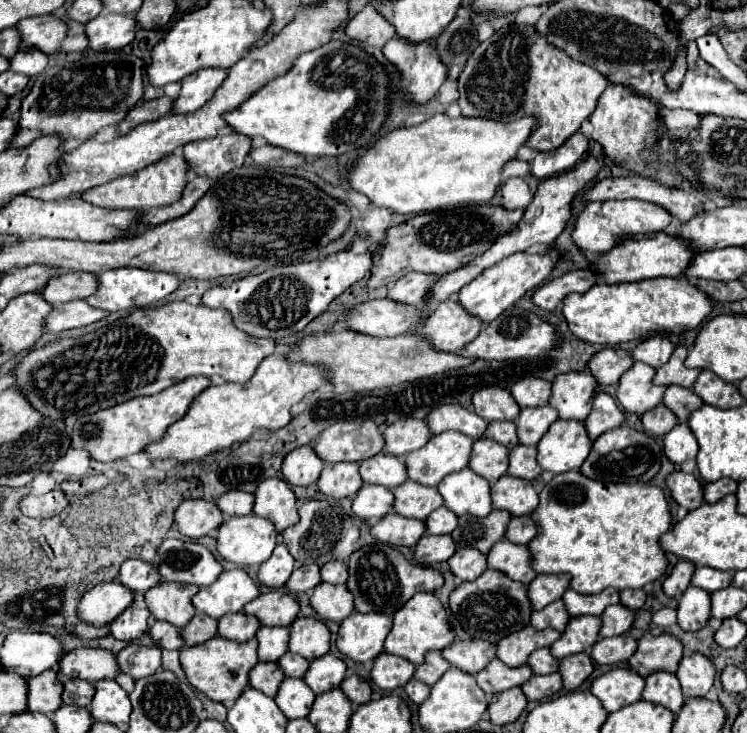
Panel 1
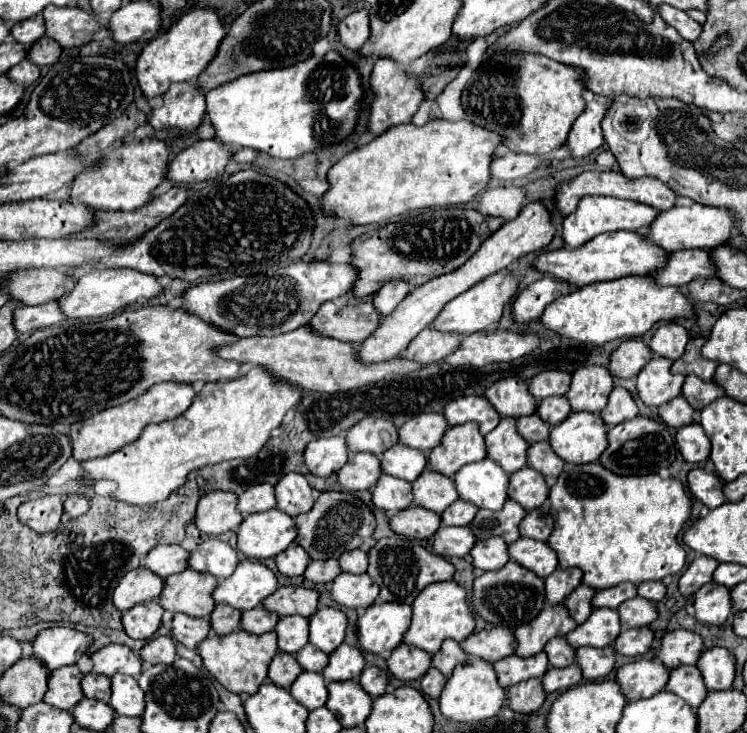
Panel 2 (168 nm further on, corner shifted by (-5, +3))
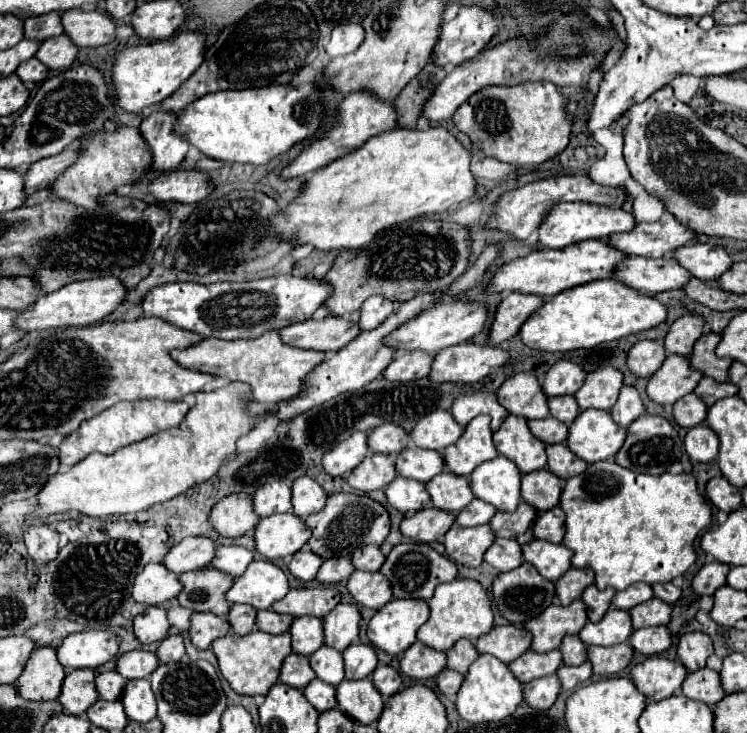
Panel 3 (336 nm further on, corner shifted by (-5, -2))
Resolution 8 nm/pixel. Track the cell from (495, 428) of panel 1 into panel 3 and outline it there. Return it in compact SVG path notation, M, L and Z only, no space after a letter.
M547 416L543 420L529 420L529 428L545 444L565 442L565 438L569 434L569 428L563 422L559 422L557 418L553 418L553 416Z

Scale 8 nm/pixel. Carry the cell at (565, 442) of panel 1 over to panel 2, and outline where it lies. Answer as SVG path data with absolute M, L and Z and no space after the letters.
M571 413L551 429L549 443L567 463L591 463L607 447L605 429L605 423L595 413Z

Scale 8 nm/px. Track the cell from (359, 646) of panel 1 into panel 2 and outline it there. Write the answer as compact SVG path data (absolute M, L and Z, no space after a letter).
M375 601L357 619L359 647L373 655L387 655L401 643L401 637L405 629L409 629L409 623L409 605Z

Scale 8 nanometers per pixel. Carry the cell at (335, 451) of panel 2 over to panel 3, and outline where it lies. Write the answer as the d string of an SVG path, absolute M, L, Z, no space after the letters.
M355 432L323 456L323 468L331 476L347 476L353 468L357 468L363 462L367 452L367 432Z

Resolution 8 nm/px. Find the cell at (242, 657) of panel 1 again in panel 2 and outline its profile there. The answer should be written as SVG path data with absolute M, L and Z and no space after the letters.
M235 631L229 633L225 637L219 637L215 633L211 633L209 637L205 637L199 647L197 647L201 659L203 659L203 667L209 671L209 675L213 675L227 691L237 693L237 695L253 695L259 685L263 683L263 679L267 677L267 667L273 659L273 655L277 653L277 639L271 633L263 633L263 635L251 635L247 631Z

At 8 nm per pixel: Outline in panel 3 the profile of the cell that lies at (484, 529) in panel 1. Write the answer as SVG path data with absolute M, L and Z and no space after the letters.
M521 502L515 512L497 512L489 526L497 534L497 538L513 538L521 546L533 540L533 522L537 518L537 510L527 502Z

